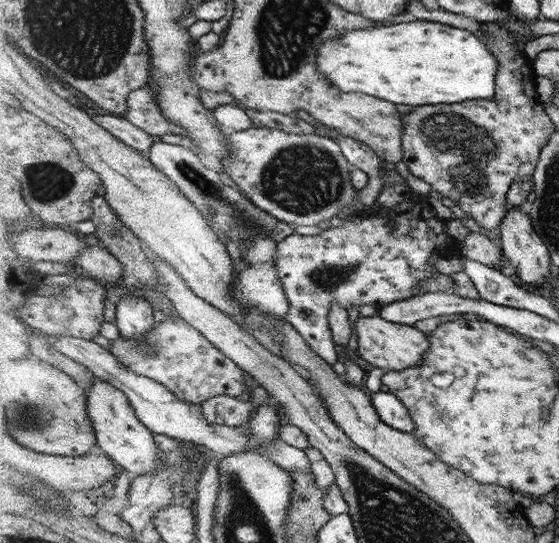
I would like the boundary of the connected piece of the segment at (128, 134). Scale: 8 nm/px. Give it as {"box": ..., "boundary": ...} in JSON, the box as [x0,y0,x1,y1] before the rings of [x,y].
{"box":[94,115,158,157],"boundary":[[[116,115],[94,116],[94,120],[101,124],[103,128],[109,130],[123,142],[139,149],[146,157],[151,154],[153,145],[158,142],[158,138],[147,132],[143,128],[137,127],[127,118]]]}

